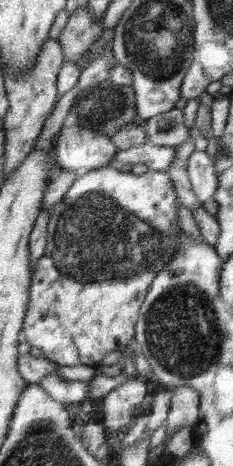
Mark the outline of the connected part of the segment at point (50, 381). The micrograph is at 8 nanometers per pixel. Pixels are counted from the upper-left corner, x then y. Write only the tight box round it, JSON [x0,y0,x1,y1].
[37,372,91,404]

